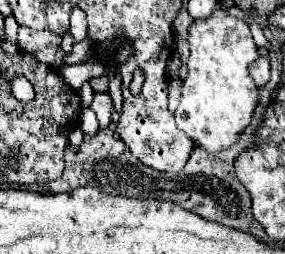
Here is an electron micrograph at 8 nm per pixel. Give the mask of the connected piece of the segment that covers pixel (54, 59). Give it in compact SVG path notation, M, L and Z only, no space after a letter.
M21 26L19 28L19 40L17 48L33 54L39 62L49 64L49 66L61 66L65 52L59 48L61 36L45 30L31 30Z

